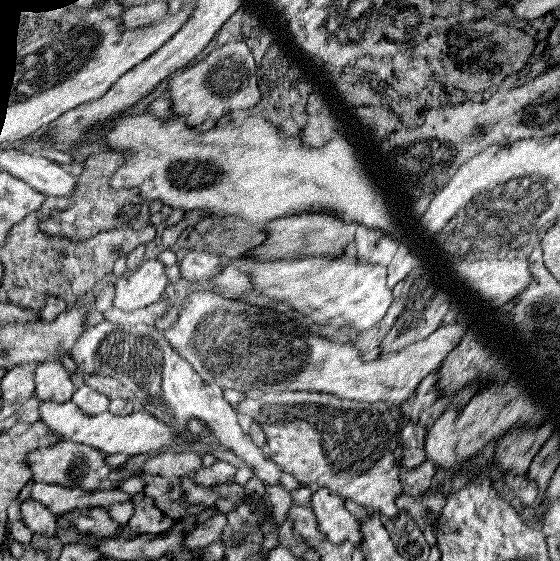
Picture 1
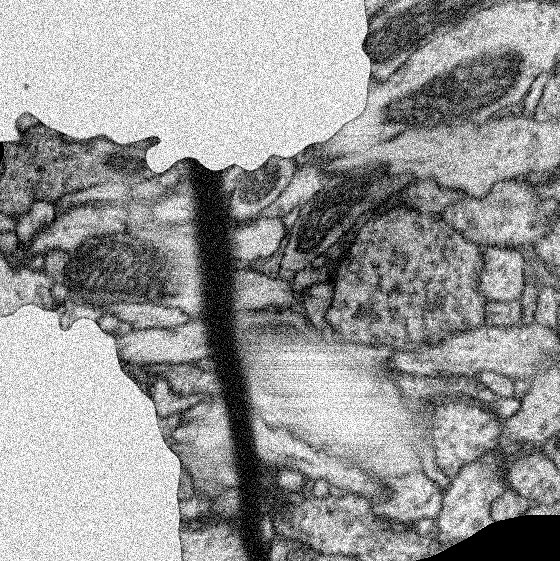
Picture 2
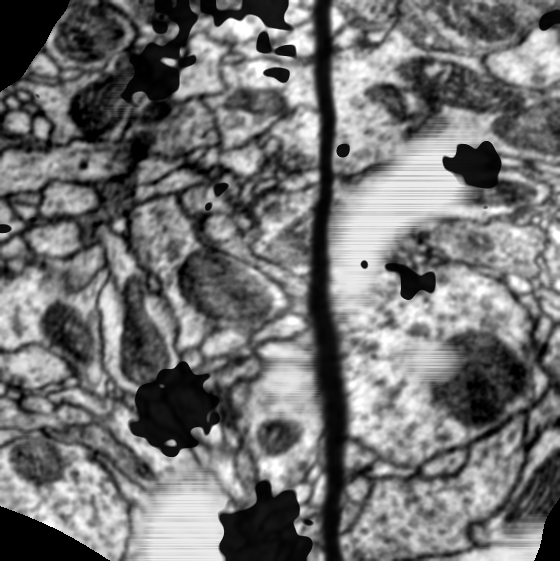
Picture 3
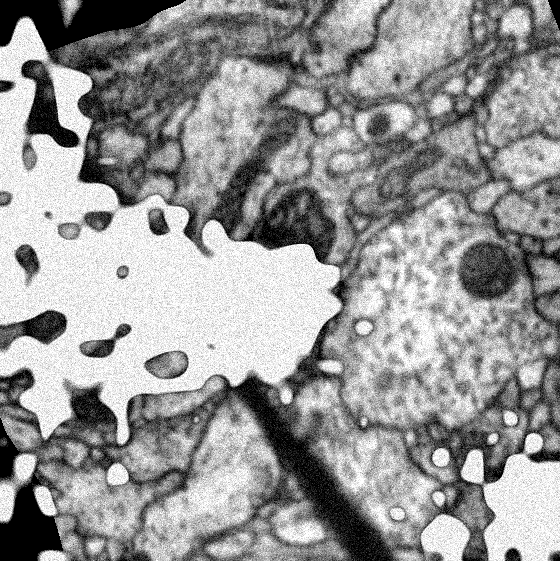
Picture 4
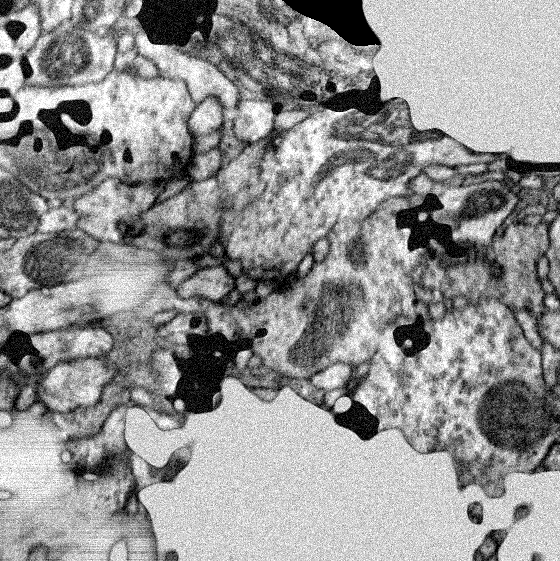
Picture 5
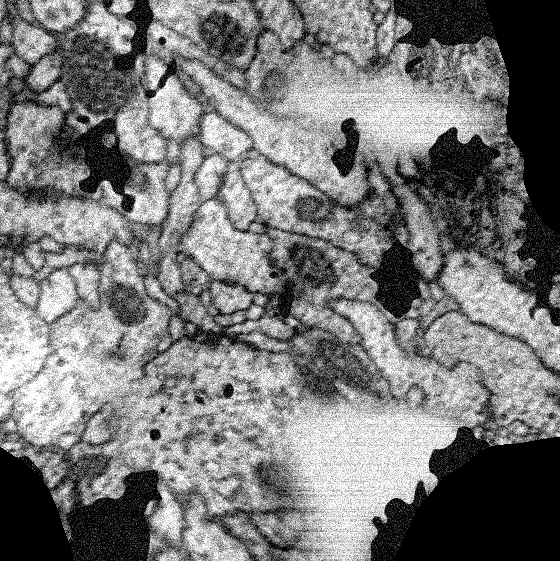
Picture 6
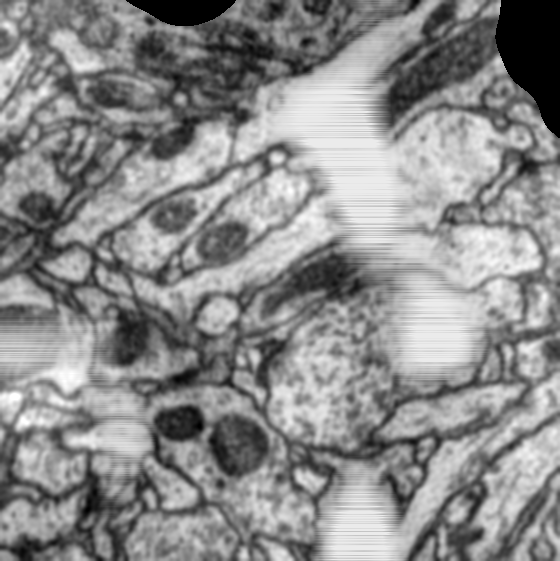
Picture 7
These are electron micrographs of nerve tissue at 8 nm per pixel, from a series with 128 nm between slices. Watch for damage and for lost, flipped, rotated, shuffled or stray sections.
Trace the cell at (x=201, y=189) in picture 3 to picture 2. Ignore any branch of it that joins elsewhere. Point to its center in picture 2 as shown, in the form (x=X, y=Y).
(x=91, y=220)

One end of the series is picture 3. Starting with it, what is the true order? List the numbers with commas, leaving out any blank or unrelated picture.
3, 5, 4, 6, 7, 2, 1

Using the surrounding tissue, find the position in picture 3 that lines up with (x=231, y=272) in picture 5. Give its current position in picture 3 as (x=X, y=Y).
(x=254, y=148)

